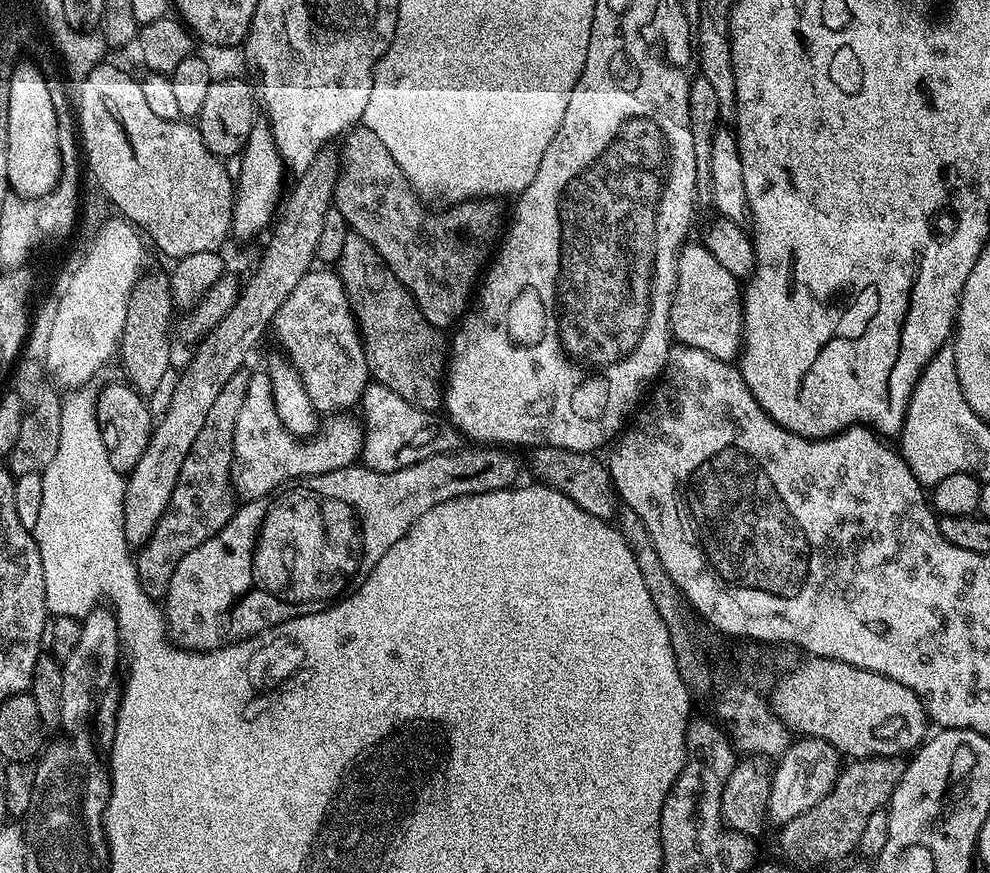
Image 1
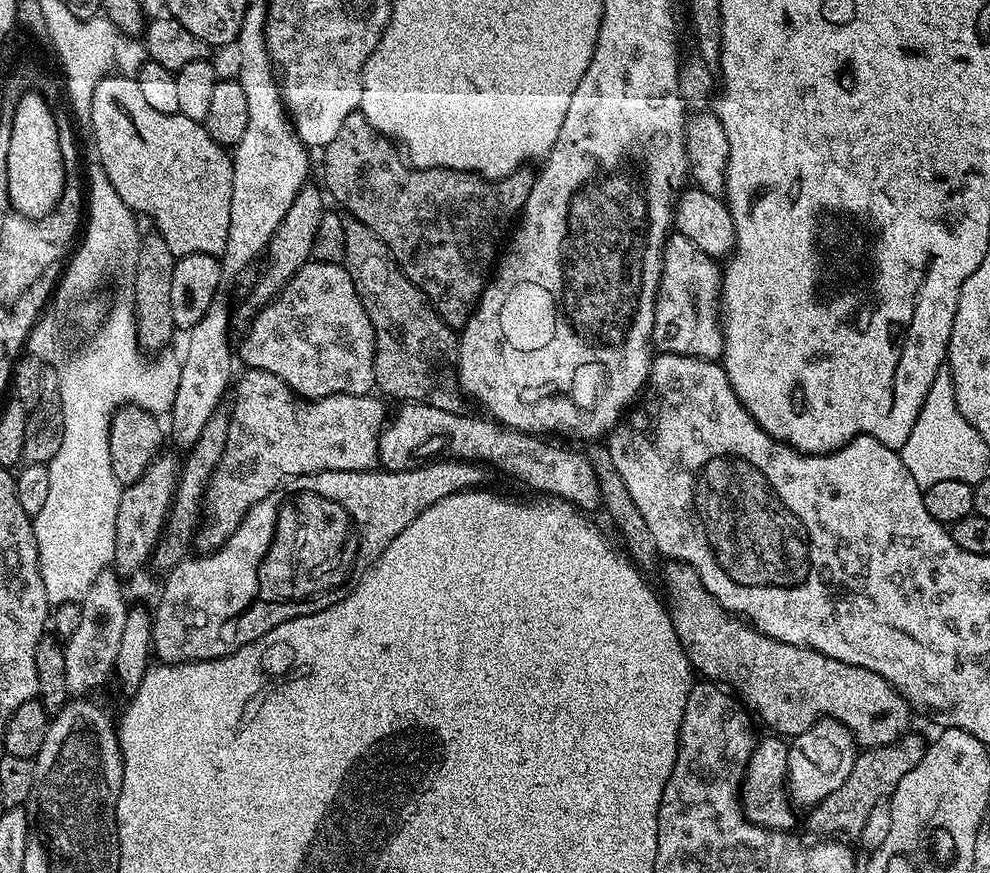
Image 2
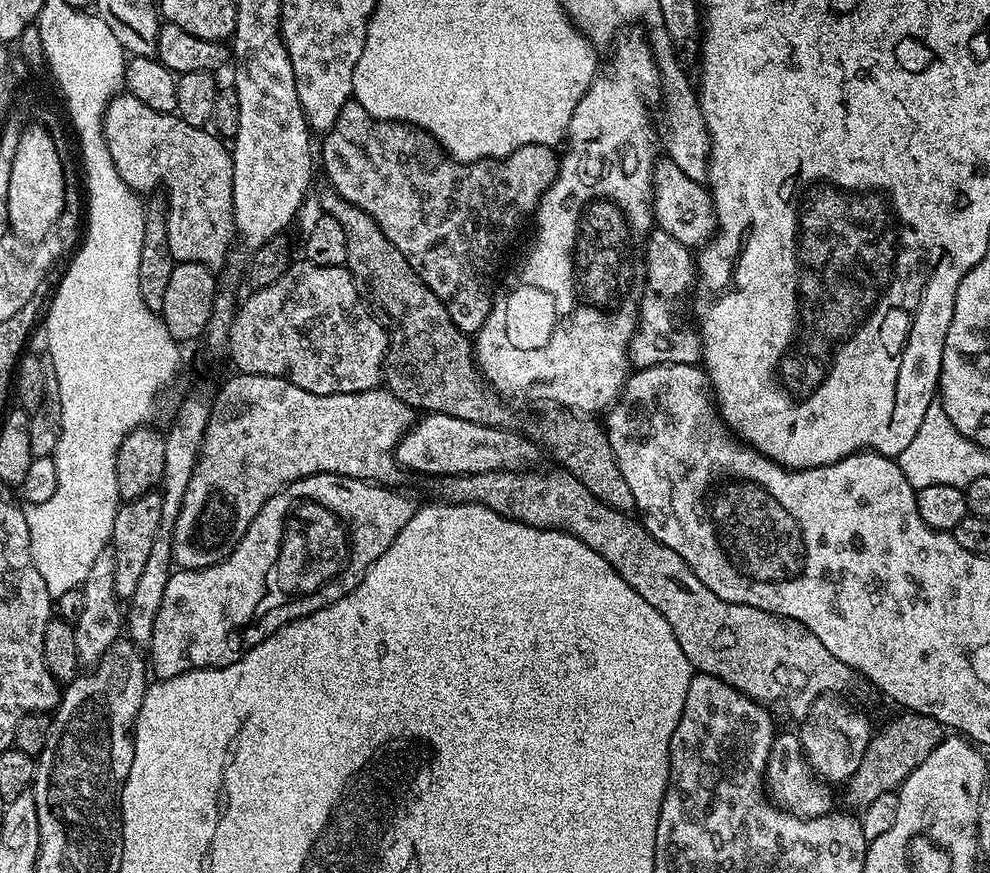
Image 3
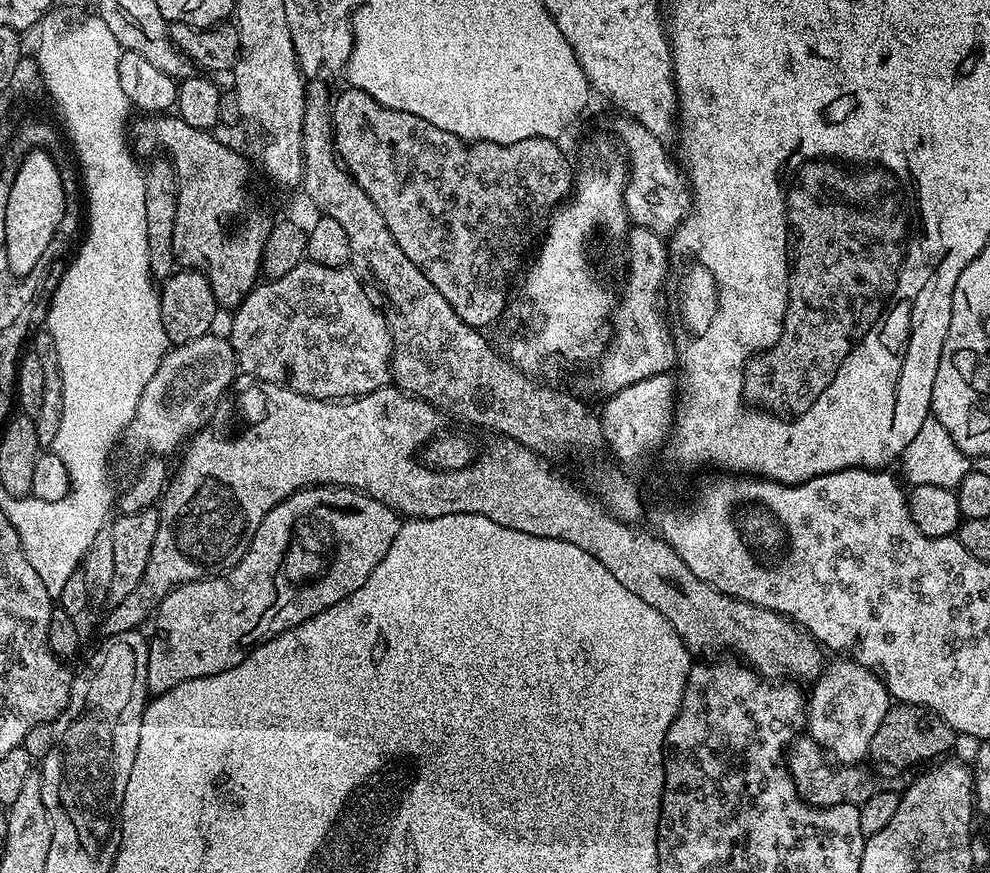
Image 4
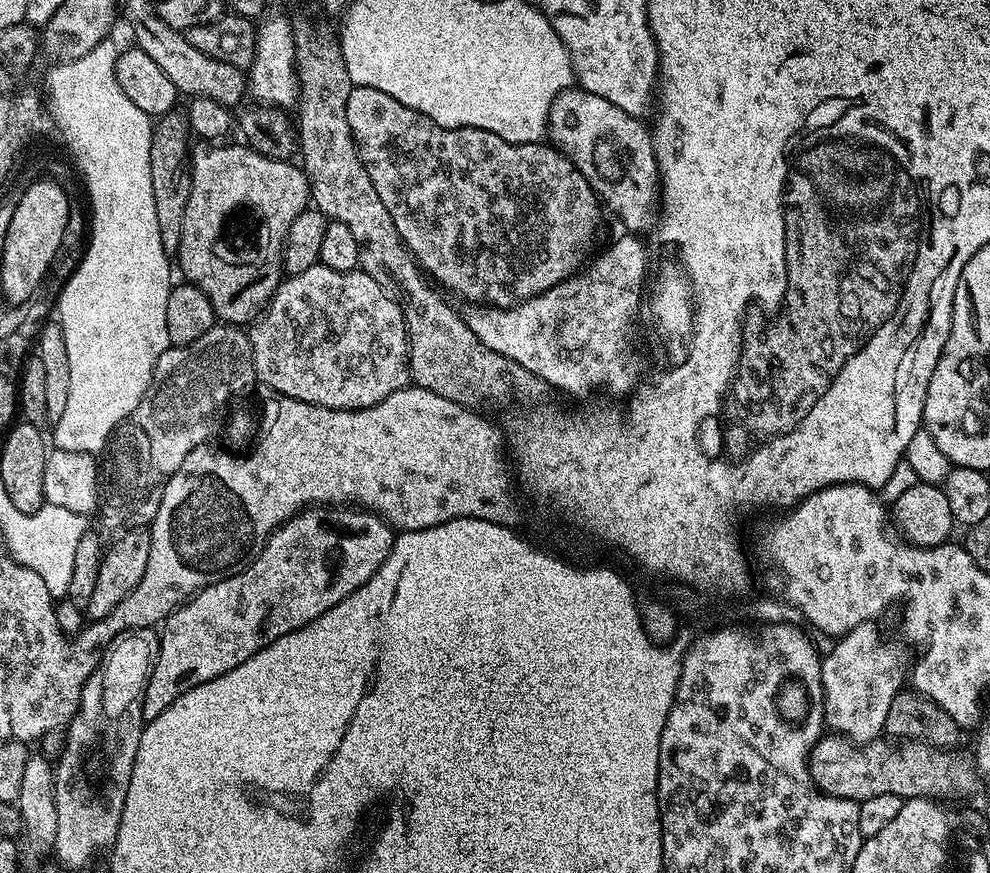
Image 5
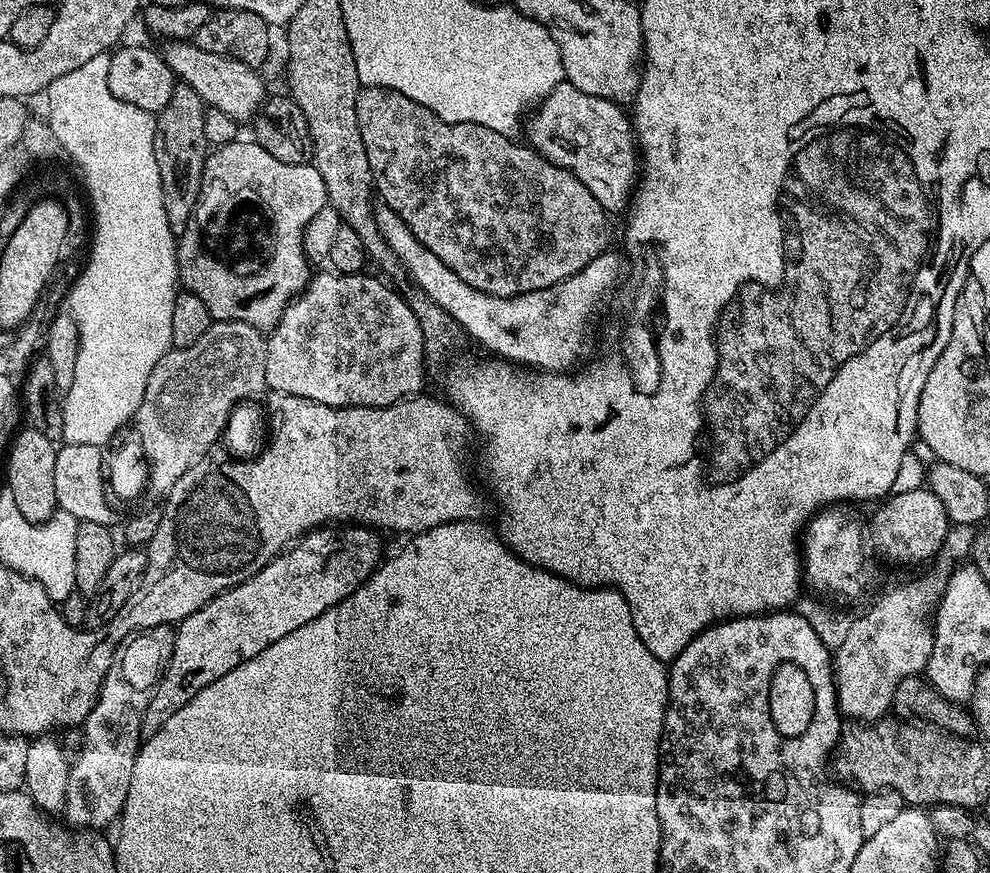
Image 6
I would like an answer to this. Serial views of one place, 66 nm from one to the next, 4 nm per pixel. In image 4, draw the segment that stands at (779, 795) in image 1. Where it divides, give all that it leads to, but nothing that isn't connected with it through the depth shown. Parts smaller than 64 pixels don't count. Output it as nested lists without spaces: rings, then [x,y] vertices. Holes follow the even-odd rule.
[[[836,658],[836,661],[833,664],[831,661],[824,672],[816,678],[811,688],[812,696],[810,692],[806,700],[807,735],[811,736],[813,742],[823,748],[837,765],[859,765],[863,761],[860,759],[868,756],[868,747],[874,738],[874,733],[878,730],[878,726],[882,726],[882,718],[886,718],[888,713],[890,697],[887,684],[871,668],[862,666],[855,658]]]

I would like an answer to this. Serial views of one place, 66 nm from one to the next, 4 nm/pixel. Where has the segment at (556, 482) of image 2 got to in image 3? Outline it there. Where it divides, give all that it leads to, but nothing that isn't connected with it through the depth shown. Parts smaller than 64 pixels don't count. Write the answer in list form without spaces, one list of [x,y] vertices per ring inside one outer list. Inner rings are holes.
[[[430,412],[421,415],[413,423],[411,429],[405,432],[398,442],[394,453],[397,464],[401,469],[412,472],[425,472],[428,476],[443,478],[446,476],[473,476],[479,472],[523,472],[537,467],[536,464],[542,457],[542,449],[535,440],[527,435],[514,432],[507,427],[495,428],[494,426],[478,425],[476,422],[462,421],[460,418],[447,417],[446,414]]]

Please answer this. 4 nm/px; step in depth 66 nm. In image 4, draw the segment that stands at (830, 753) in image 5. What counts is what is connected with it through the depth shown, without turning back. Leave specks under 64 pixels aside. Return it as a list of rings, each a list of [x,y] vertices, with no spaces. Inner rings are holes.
[[[807,734],[797,735],[786,749],[786,767],[796,793],[814,808],[829,808],[843,804],[862,805],[878,790],[878,784],[864,766],[837,766],[823,748]]]

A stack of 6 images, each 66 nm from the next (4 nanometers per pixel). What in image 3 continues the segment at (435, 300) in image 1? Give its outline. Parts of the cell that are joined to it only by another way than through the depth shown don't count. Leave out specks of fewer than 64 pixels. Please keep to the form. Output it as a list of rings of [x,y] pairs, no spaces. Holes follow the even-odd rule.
[[[354,98],[349,100],[346,106],[342,106],[334,126],[328,129],[323,140],[324,145],[318,148],[318,160],[319,163],[320,160],[324,163],[324,172],[328,175],[329,182],[332,183],[329,184],[331,191],[337,192],[346,202],[358,206],[358,210],[370,214],[370,218],[374,218],[374,222],[378,222],[382,234],[386,234],[386,238],[390,238],[390,242],[394,242],[394,246],[398,246],[402,258],[406,258],[406,262],[410,262],[410,266],[418,274],[418,278],[422,278],[422,282],[426,282],[426,286],[430,286],[430,290],[434,290],[436,297],[444,303],[454,326],[458,326],[458,330],[462,330],[465,334],[479,332],[492,309],[494,299],[492,283],[496,280],[496,267],[500,264],[500,255],[507,250],[512,235],[520,228],[520,223],[527,216],[529,219],[535,213],[544,191],[556,181],[557,153],[552,153],[555,151],[546,144],[527,144],[518,150],[514,150],[503,160],[474,160],[470,164],[463,164],[462,161],[453,160],[451,156],[445,154],[439,143],[433,140],[428,133],[422,131],[421,128],[414,128],[410,124],[394,120],[374,118]]]

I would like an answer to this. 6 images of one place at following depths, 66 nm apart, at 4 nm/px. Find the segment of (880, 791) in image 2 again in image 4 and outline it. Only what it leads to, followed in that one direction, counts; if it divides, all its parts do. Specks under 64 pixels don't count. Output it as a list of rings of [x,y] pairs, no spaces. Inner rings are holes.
[[[893,703],[882,726],[874,733],[868,747],[868,756],[880,764],[889,764],[892,768],[908,768],[911,764],[920,764],[923,760],[935,761],[944,758],[958,741],[957,732],[941,718],[920,707],[919,704]]]

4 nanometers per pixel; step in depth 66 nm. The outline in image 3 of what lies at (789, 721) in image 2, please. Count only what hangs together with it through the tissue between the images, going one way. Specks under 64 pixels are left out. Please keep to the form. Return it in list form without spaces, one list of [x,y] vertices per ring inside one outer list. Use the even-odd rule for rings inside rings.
[[[525,470],[523,472],[479,472],[473,476],[446,476],[443,477],[444,484],[443,499],[449,504],[481,504],[494,514],[502,514],[511,520],[521,520],[535,528],[559,528],[566,530],[574,538],[586,542],[590,550],[602,554],[606,562],[616,570],[623,580],[626,581],[674,630],[674,638],[678,638],[678,646],[682,646],[682,654],[691,662],[697,673],[705,676],[713,676],[730,686],[734,686],[742,694],[746,694],[754,702],[758,702],[769,712],[777,717],[789,716],[795,722],[803,721],[804,717],[814,706],[814,702],[820,696],[829,694],[841,694],[852,684],[854,673],[846,662],[838,662],[810,630],[801,628],[797,620],[790,620],[783,616],[773,616],[770,612],[763,612],[754,606],[742,606],[734,602],[726,602],[714,594],[686,566],[674,550],[662,546],[649,534],[639,519],[631,518],[623,512],[608,508],[592,491],[574,474],[563,470],[548,472],[543,476],[540,470]]]

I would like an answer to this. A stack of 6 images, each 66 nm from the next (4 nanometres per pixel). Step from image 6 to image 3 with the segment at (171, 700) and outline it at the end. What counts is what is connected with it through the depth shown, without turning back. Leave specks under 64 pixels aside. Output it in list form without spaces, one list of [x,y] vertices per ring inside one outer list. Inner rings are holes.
[[[319,472],[313,476],[307,476],[294,481],[279,496],[268,500],[262,506],[262,510],[258,510],[254,522],[250,522],[246,534],[236,543],[236,548],[219,564],[209,568],[180,568],[173,571],[169,581],[166,582],[161,608],[154,620],[153,638],[150,645],[150,653],[152,652],[152,660],[150,656],[151,675],[156,680],[165,680],[166,678],[174,678],[183,672],[193,672],[196,668],[224,668],[226,665],[234,663],[235,660],[239,660],[244,653],[250,651],[254,646],[258,646],[266,638],[270,638],[270,634],[274,634],[290,621],[308,616],[311,612],[317,612],[320,608],[338,602],[343,596],[353,592],[362,582],[368,567],[374,562],[378,562],[378,558],[382,558],[382,554],[386,554],[390,542],[394,542],[394,538],[398,538],[402,526],[406,526],[406,522],[410,522],[410,518],[417,510],[417,505],[412,504],[410,497],[403,496],[402,493],[395,492],[396,490],[392,486],[366,480],[355,480],[349,476],[337,476],[335,472]],[[272,532],[280,532],[280,549],[273,556],[271,556]]]

